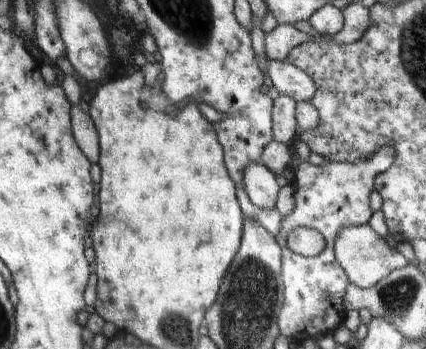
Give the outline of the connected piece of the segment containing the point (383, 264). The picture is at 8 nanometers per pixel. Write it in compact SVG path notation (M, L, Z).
M369 223L360 224L360 226L344 226L338 232L336 257L338 264L341 264L341 267L345 269L346 276L349 276L350 282L362 289L373 287L390 272L404 268L410 263L398 249L392 248L386 242L386 237L378 236Z

